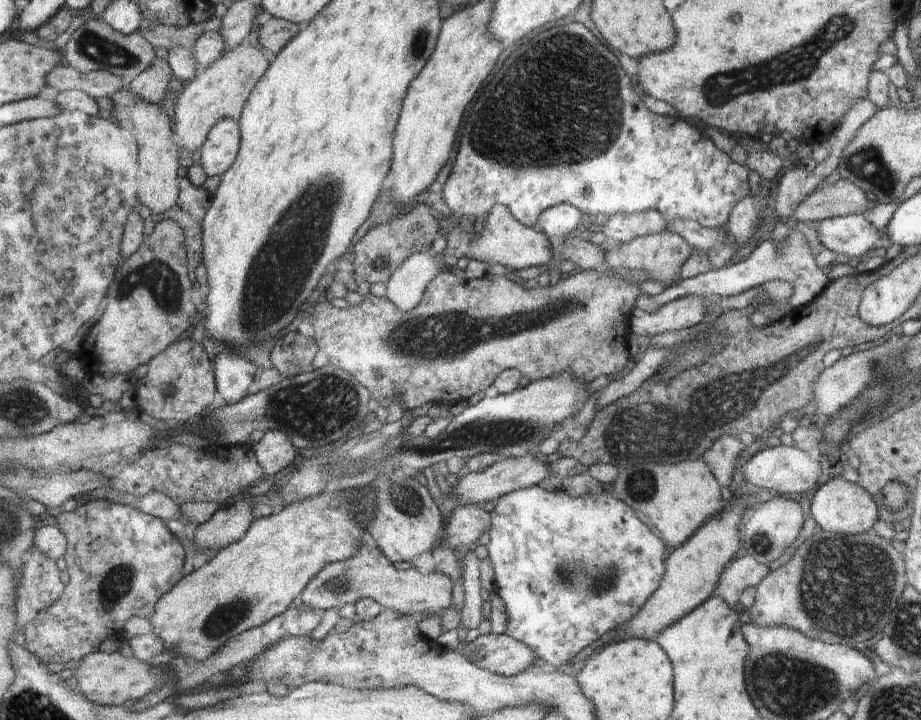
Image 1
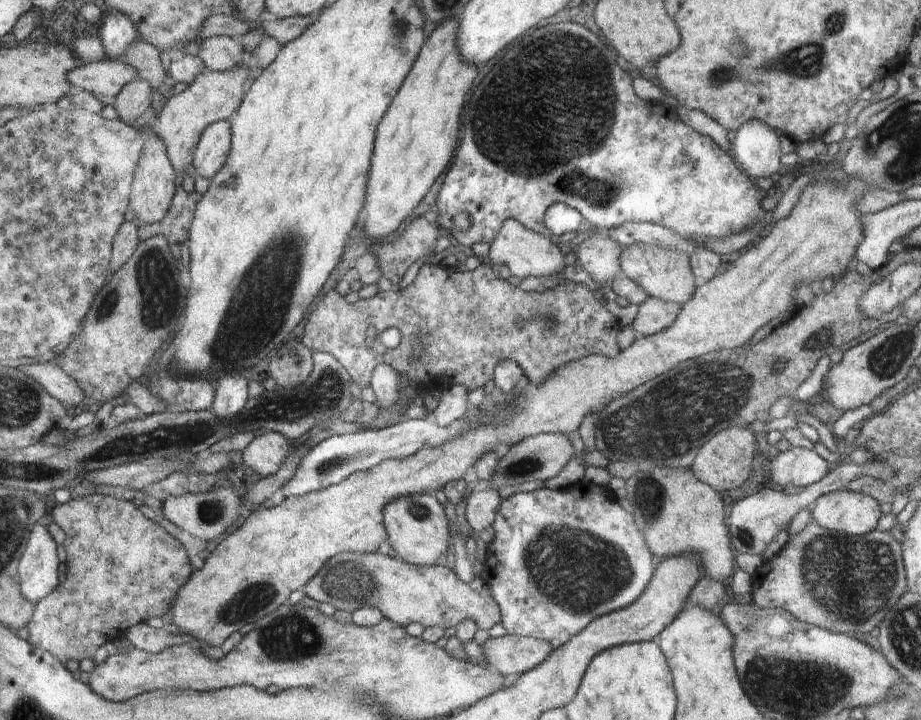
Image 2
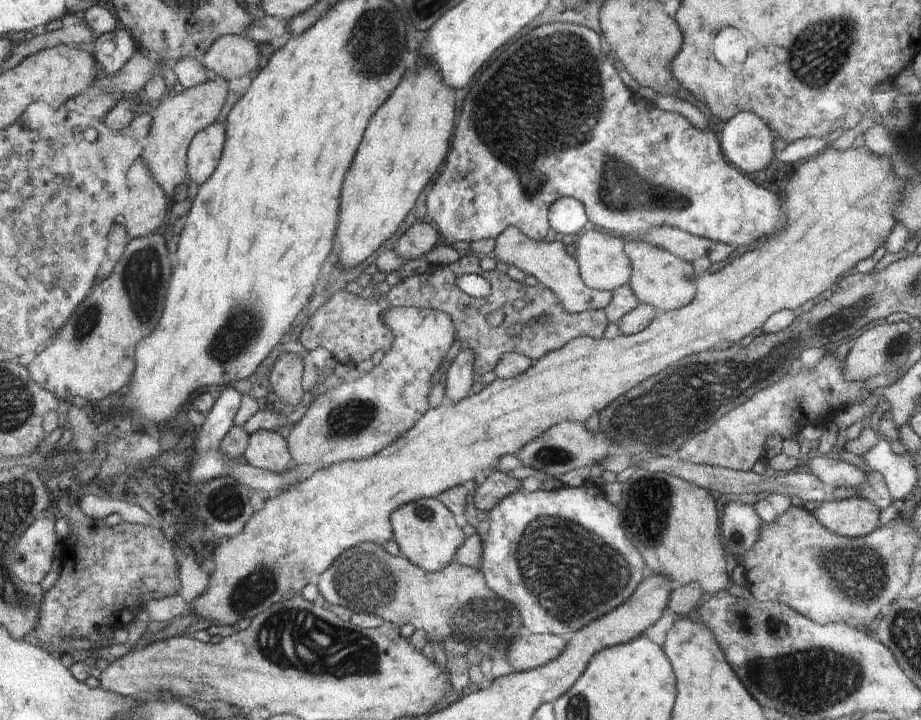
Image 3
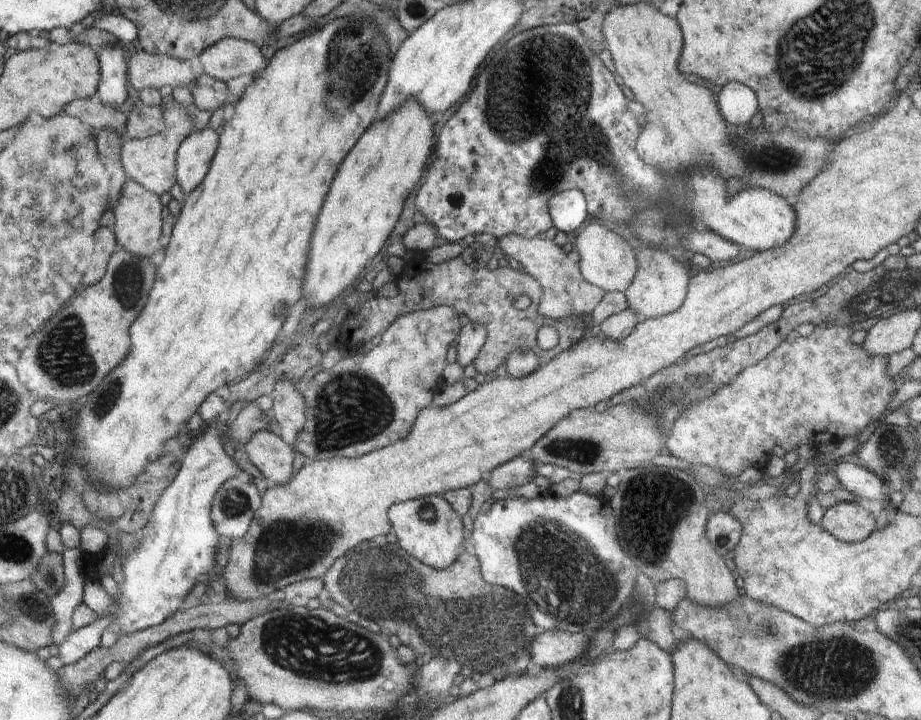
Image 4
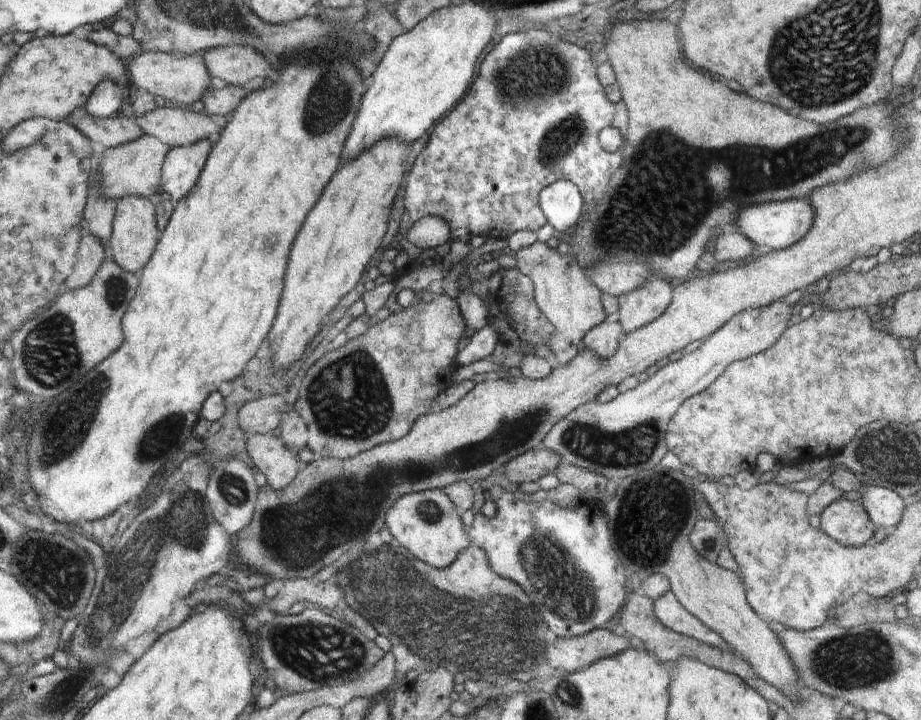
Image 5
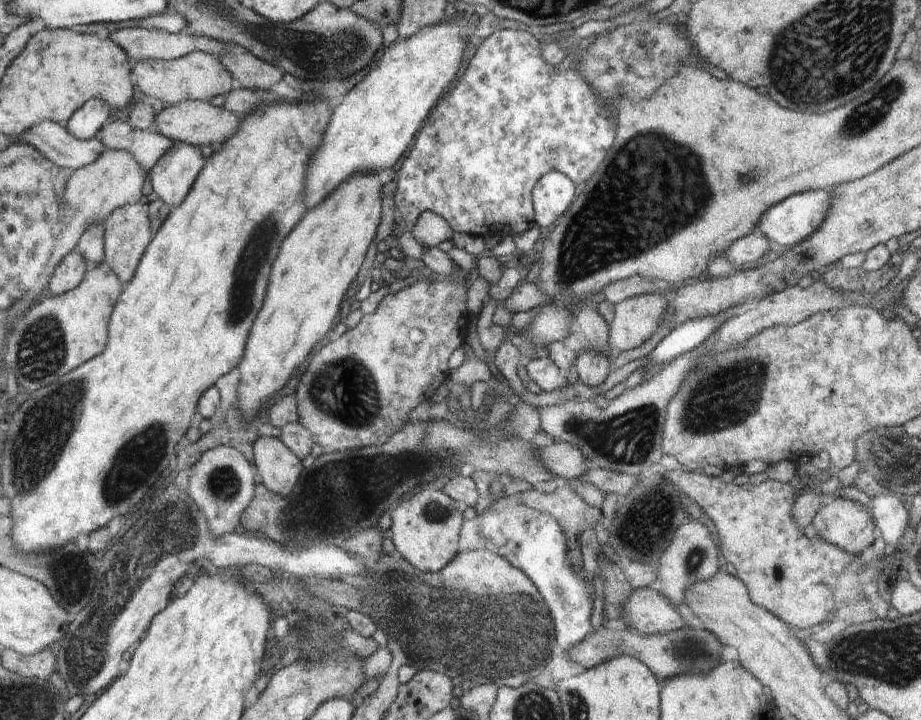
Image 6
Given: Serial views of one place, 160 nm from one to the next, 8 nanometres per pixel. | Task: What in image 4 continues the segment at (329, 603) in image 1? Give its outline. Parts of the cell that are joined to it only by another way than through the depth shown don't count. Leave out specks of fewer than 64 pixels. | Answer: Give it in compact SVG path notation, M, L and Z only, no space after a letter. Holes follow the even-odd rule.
M384 538L368 541L358 545L344 557L338 558L337 563L325 575L323 583L327 602L337 602L346 610L380 622L386 635L396 634L402 645L415 650L416 656L453 656L459 659L462 665L471 666L472 668L466 670L470 672L474 688L478 688L476 671L486 676L492 673L496 679L525 672L530 661L530 645L534 636L540 632L530 618L524 600L520 600L514 592L508 592L504 587L489 584L484 578L481 574L480 560L471 548L468 548L449 569L434 569L414 558L394 542L386 542Z

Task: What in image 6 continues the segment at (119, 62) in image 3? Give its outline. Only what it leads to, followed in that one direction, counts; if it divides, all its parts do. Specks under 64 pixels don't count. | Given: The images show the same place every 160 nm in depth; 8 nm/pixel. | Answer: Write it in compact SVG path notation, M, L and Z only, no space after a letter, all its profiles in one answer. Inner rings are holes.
M98 97L86 102L72 117L69 118L66 128L71 135L79 139L91 139L103 127L102 124L112 114L110 105Z

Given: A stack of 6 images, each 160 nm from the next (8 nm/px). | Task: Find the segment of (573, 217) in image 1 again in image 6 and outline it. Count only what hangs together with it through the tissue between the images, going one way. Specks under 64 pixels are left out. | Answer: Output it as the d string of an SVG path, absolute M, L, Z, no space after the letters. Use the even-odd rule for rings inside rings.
M556 171L544 174L531 192L537 224L540 227L556 224L558 216L562 216L572 204L576 192L578 186L566 175Z

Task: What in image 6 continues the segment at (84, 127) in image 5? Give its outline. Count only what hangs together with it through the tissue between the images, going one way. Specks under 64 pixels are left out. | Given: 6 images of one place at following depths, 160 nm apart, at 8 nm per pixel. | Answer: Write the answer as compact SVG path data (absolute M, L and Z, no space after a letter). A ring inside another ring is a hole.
M115 120L103 126L99 132L106 149L132 153L146 170L150 170L156 161L176 142L156 130L134 128L129 121Z

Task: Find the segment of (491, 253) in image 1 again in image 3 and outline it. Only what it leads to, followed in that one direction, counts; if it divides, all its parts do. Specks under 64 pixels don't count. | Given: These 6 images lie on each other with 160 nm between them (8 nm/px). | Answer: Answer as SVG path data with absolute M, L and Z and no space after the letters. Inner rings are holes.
M508 226L495 238L494 252L498 260L516 266L526 275L534 276L538 284L550 289L560 300L568 313L582 313L589 310L605 309L612 300L613 291L598 291L586 286L579 273L578 263L568 255L562 241L535 241L521 233L515 226Z

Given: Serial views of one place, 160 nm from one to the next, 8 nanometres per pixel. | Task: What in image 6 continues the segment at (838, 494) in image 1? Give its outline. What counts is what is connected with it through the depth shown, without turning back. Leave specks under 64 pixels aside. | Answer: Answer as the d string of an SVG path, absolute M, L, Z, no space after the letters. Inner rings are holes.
M840 497L827 499L814 515L811 524L817 530L818 537L856 556L860 556L868 546L873 544L877 537L877 526L871 515L870 507Z

